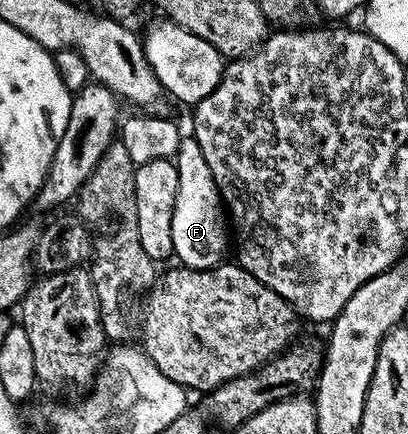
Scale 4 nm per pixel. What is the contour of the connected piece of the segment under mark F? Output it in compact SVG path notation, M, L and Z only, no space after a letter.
M181 136L174 160L178 167L178 195L174 203L172 224L175 260L180 260L177 262L186 269L213 269L225 260L224 252L230 249L230 229L226 224L220 192L210 175L206 155L202 155L202 147L198 147L195 136Z

